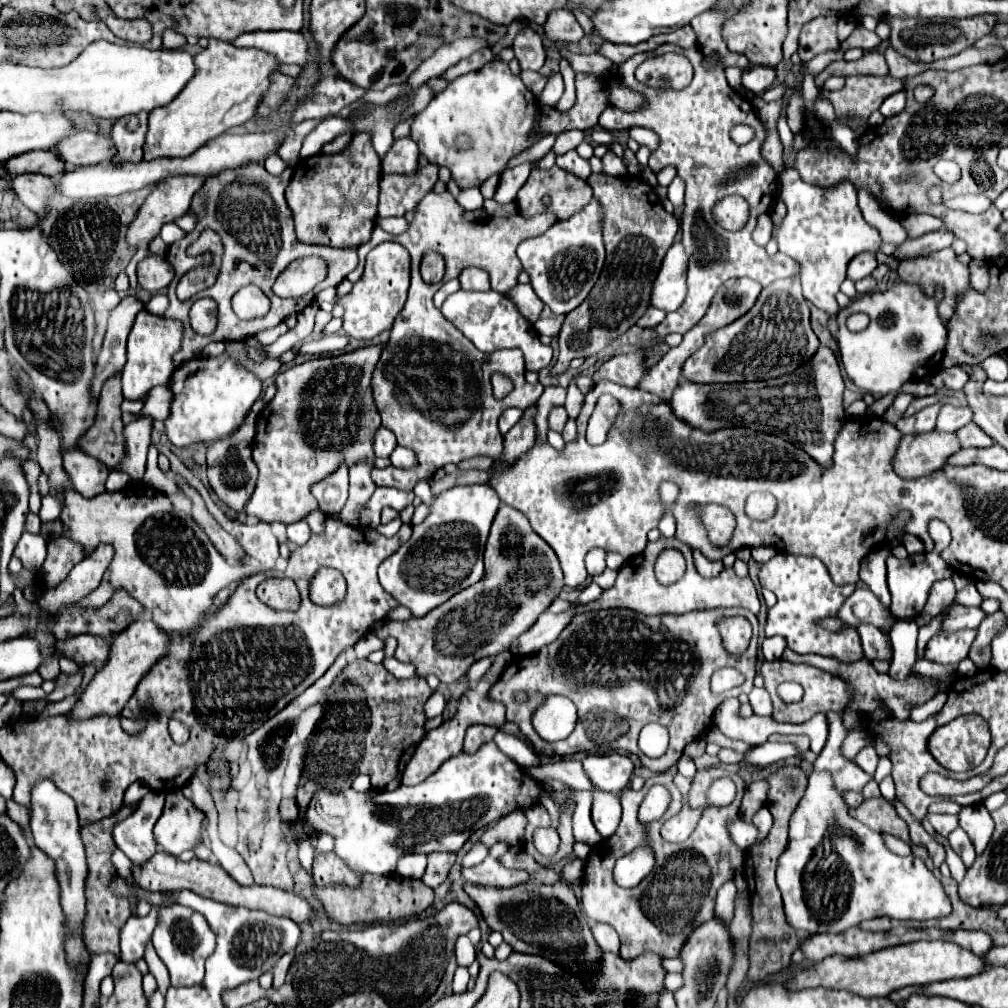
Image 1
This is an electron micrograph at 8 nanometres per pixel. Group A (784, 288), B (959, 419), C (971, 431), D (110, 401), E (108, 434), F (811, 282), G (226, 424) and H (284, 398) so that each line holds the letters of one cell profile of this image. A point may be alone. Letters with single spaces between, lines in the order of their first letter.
A
B
C
D E
F
G
H

